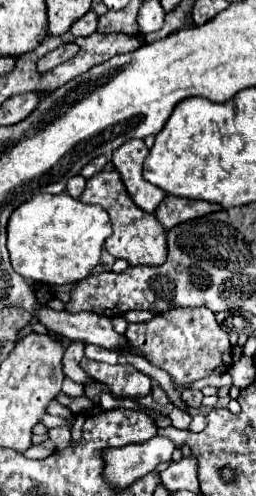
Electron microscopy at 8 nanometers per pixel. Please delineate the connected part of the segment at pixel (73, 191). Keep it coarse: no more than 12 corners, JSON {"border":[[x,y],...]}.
{"border":[[76,175],[68,181],[66,193],[78,199],[84,191],[86,179]]}

